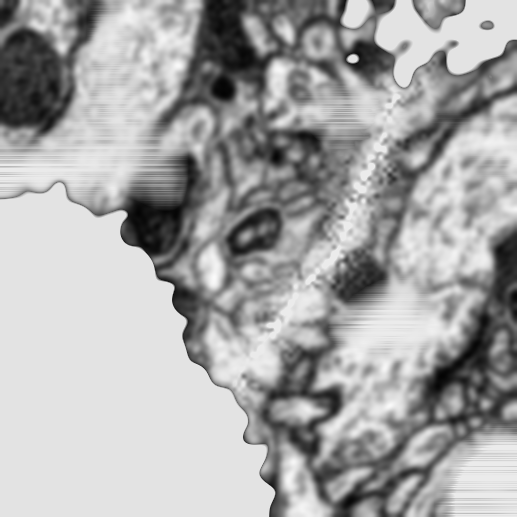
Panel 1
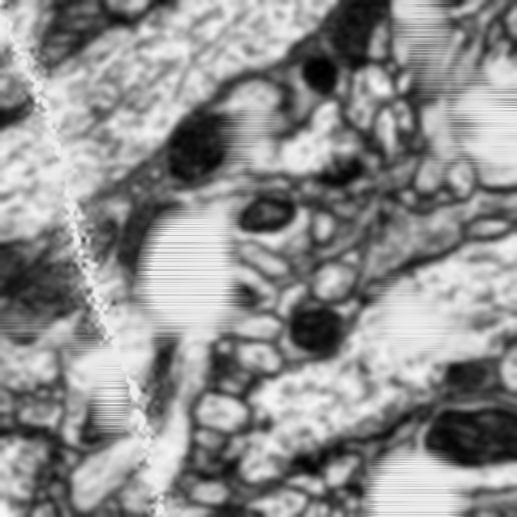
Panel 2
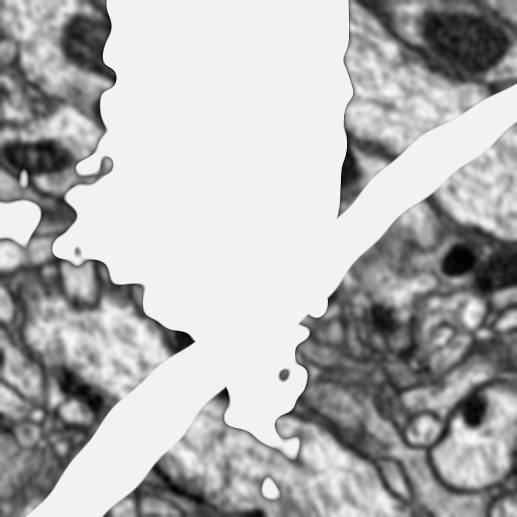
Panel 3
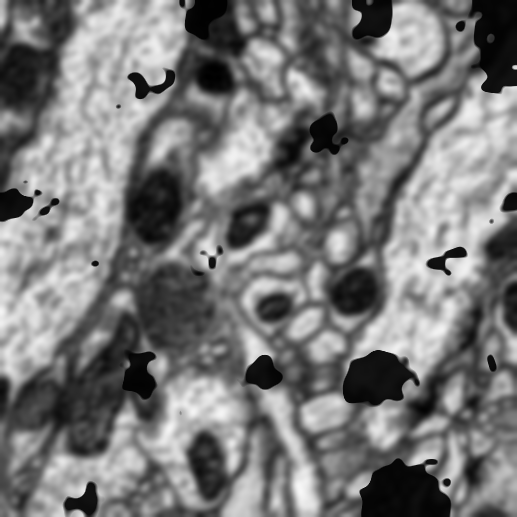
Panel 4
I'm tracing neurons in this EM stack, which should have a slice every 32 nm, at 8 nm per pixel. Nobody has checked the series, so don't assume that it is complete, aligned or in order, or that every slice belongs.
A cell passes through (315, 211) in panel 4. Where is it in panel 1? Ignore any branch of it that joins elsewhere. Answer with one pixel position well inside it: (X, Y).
(300, 204)

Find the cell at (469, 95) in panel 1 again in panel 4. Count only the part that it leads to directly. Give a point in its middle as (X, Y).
(436, 114)

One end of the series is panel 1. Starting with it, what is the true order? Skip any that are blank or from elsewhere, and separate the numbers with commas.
1, 3, 2, 4

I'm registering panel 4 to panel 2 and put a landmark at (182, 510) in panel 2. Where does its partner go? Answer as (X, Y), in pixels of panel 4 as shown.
(347, 514)

